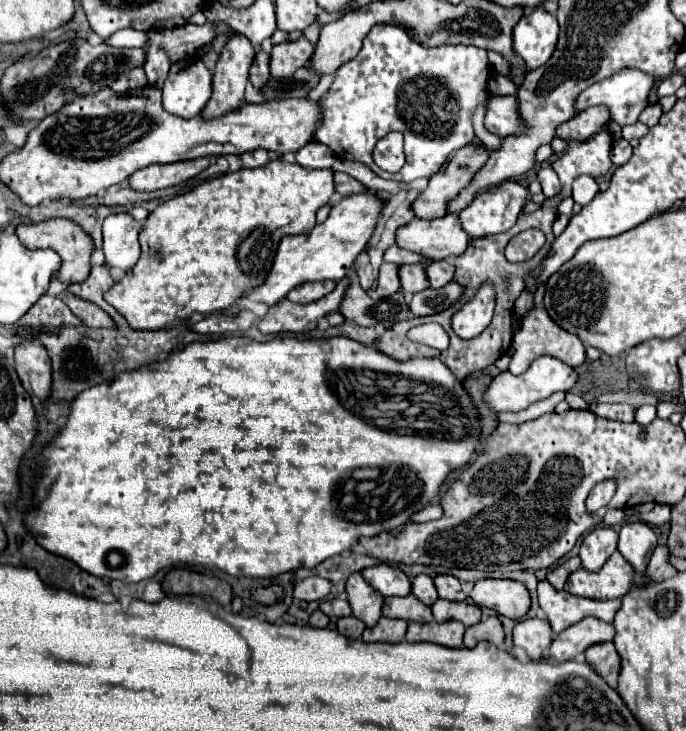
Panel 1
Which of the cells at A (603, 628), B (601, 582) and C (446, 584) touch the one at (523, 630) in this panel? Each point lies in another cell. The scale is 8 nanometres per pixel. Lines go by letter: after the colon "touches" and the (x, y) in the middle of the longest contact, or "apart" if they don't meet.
A: touches (550, 644)
B: apart
C: apart

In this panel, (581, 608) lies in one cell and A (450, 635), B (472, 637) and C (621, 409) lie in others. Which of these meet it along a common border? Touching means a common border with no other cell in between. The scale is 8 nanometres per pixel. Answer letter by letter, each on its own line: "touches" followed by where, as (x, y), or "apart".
A: apart
B: apart
C: apart

